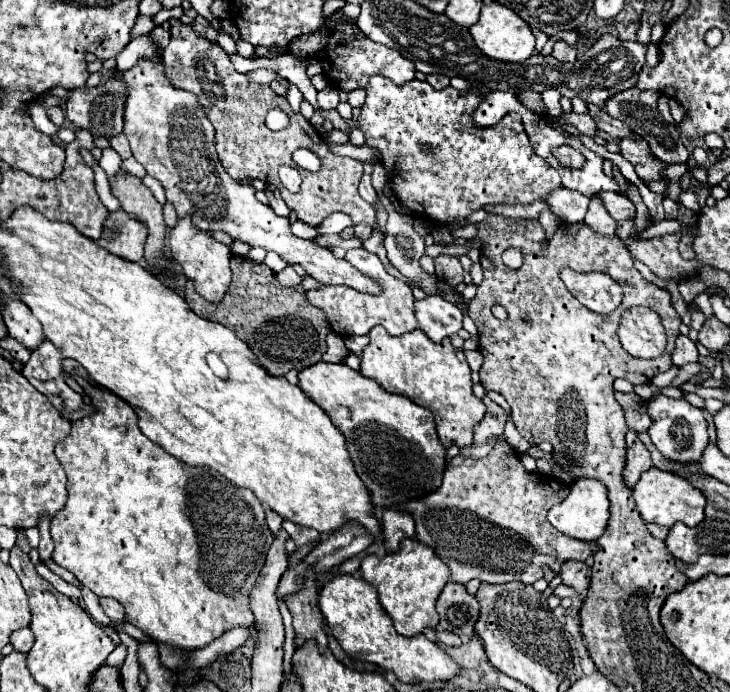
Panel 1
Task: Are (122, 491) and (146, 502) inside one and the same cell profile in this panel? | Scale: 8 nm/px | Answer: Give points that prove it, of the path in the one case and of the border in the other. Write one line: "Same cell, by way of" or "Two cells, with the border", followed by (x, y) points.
Same cell, by way of (138, 507)

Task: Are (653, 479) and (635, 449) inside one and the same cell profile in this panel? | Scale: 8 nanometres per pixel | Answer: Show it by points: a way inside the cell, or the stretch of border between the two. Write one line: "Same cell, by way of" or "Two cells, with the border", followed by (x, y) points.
Two cells, with the border (633, 489), (640, 476), (653, 467)

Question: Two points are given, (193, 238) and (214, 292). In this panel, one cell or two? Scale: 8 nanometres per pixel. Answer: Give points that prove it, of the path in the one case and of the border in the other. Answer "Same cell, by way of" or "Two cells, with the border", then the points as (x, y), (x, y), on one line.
Same cell, by way of (211, 265)

